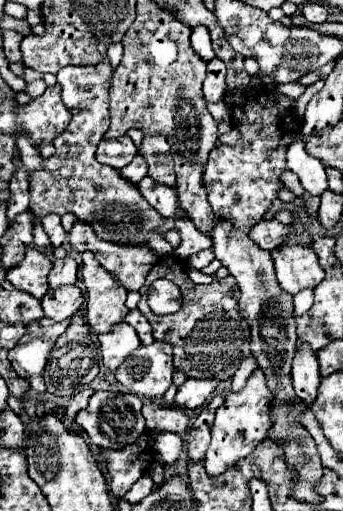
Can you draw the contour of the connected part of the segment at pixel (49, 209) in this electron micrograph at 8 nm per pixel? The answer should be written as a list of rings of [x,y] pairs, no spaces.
[[[108,57],[96,67],[64,67],[58,71],[58,83],[62,85],[62,101],[64,105],[78,105],[80,113],[76,113],[64,133],[56,137],[54,147],[56,153],[50,159],[44,159],[42,169],[30,177],[30,211],[36,217],[44,217],[48,213],[64,215],[66,211],[74,213],[78,219],[94,225],[98,237],[114,243],[146,243],[148,229],[178,229],[181,243],[174,255],[187,259],[196,251],[212,249],[212,239],[192,225],[190,219],[182,219],[178,213],[168,219],[168,225],[160,225],[162,217],[148,205],[148,201],[140,195],[136,187],[124,181],[116,169],[108,165],[100,165],[96,161],[96,145],[108,131],[108,87],[110,87],[110,67]]]

